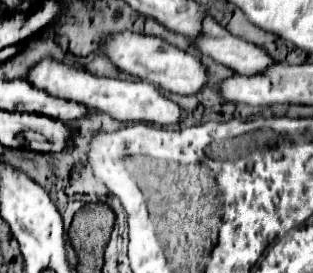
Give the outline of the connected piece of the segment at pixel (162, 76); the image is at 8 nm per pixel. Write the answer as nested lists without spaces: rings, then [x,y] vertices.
[[[122,32],[116,36],[110,36],[102,52],[114,62],[114,66],[130,76],[138,76],[150,84],[160,86],[162,90],[176,92],[176,94],[198,94],[206,88],[208,84],[208,68],[202,64],[198,56],[192,56],[166,40],[158,36],[144,36],[144,34],[132,34],[132,32]]]

